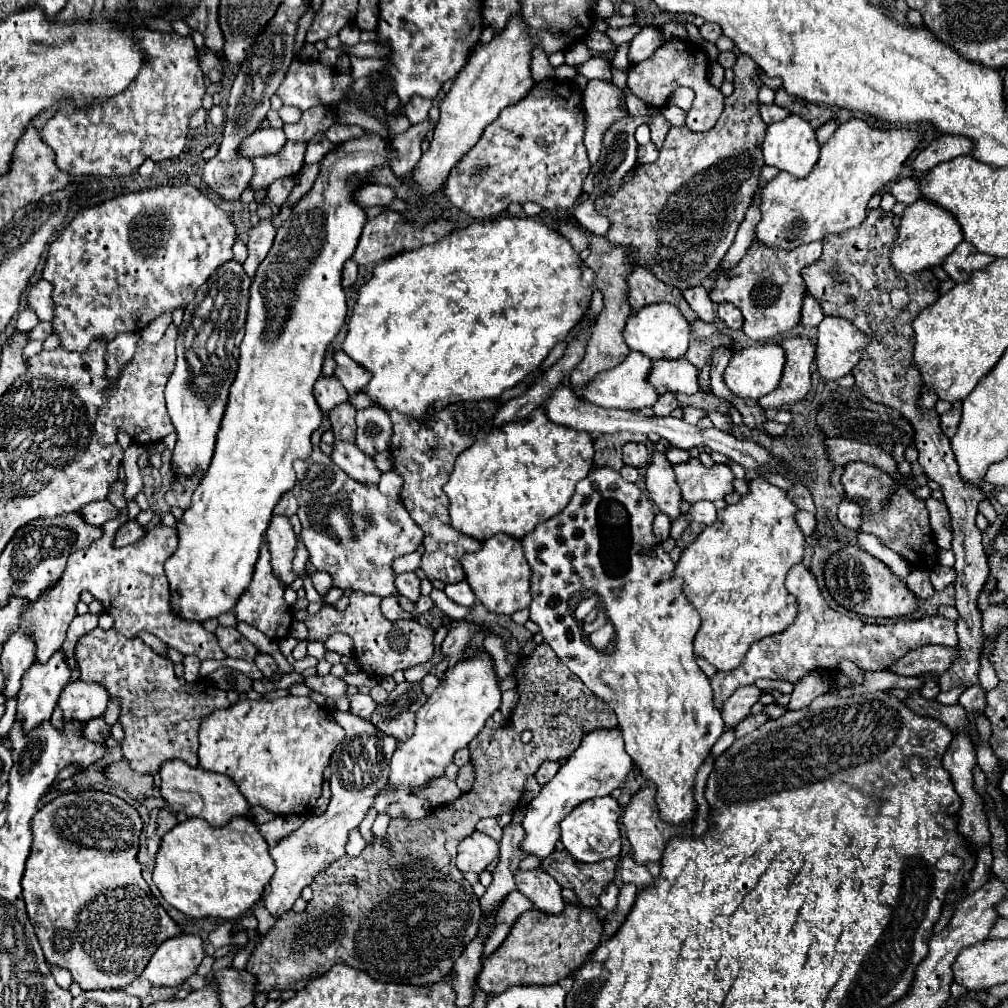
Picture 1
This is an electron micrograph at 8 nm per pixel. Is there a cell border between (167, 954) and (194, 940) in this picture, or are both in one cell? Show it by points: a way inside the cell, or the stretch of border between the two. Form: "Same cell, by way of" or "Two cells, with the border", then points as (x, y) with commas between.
Same cell, by way of (163, 952), (174, 944)

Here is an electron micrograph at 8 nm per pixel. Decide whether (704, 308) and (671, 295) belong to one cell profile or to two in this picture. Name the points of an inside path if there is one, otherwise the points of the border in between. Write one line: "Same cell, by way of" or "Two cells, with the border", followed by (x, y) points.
Two cells, with the border (682, 292), (684, 299), (686, 299), (688, 305), (690, 305), (692, 311), (694, 311), (698, 319)

